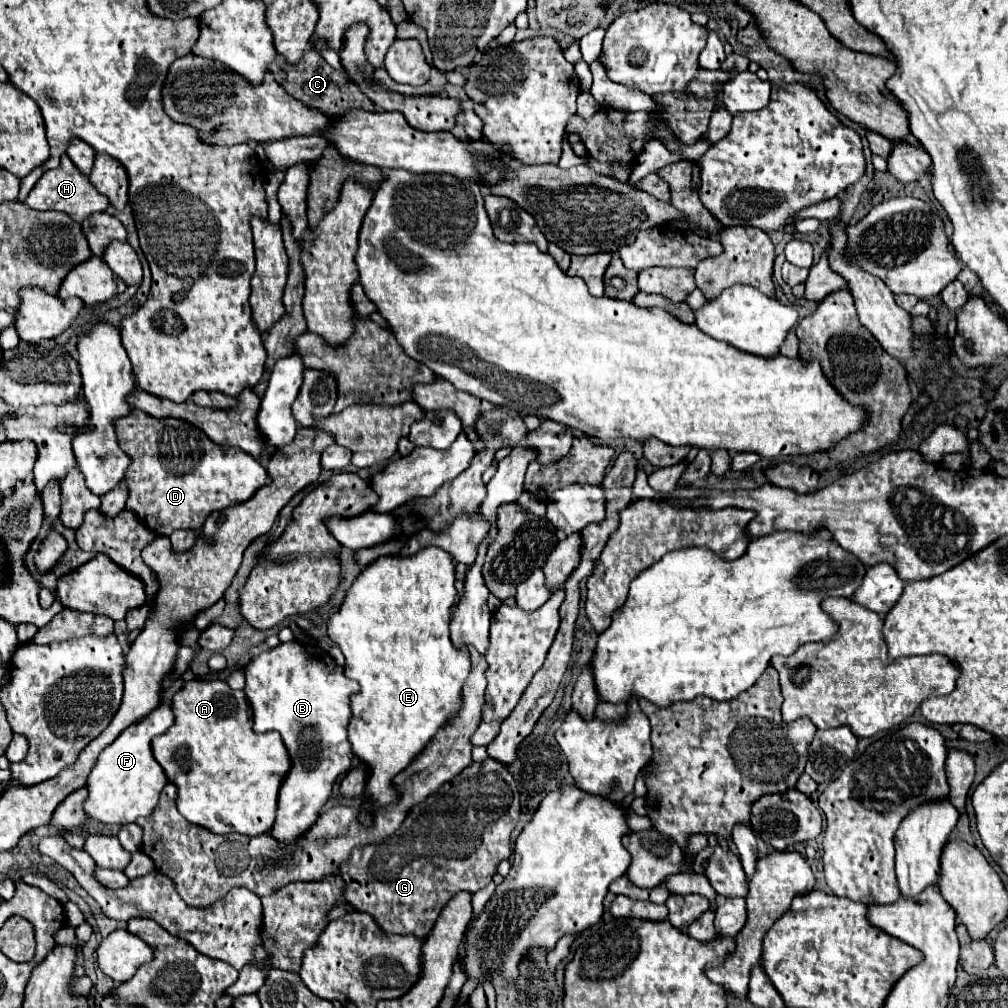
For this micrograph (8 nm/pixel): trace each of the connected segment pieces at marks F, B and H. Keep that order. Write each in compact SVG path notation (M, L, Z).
M160 703L148 717L130 725L118 739L100 753L94 769L88 775L86 789L88 797L84 801L84 813L90 819L96 819L104 824L128 824L135 822L138 817L148 817L158 805L160 791L166 785L166 773L152 757L150 741L164 733L174 723L174 715L168 703Z
M280 643L276 649L264 651L250 659L248 665L244 665L244 677L246 687L244 693L252 707L254 717L254 731L266 733L266 731L278 731L284 739L284 745L290 755L290 771L282 781L280 795L278 795L278 809L276 809L276 821L272 827L272 835L278 841L294 841L298 835L302 835L308 827L314 825L314 821L320 815L320 809L328 801L332 787L336 779L350 771L352 767L352 747L348 743L346 727L350 721L350 697L358 691L358 683L348 679L344 675L344 669L336 665L336 661L318 645L304 645L304 643Z
M62 155L62 161L60 161L60 167L54 169L54 171L46 171L38 183L34 185L34 189L30 191L30 195L24 199L24 203L32 209L40 209L40 211L46 211L46 209L54 209L54 211L64 211L68 213L70 217L74 217L74 221L82 223L88 215L96 213L96 211L106 211L108 209L108 201L106 197L102 197L88 181L88 177L84 177L76 167L74 163L70 161L68 155Z

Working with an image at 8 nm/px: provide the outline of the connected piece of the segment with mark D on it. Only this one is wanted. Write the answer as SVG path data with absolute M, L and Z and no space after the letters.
M136 411L116 423L118 429L118 443L122 451L132 457L132 465L126 471L126 487L128 487L128 501L126 509L136 513L138 519L158 535L170 535L176 529L202 529L204 519L218 509L226 509L234 503L242 503L250 499L260 487L270 483L268 471L246 451L237 447L221 447L210 441L202 429L190 425L182 419L166 417L150 417L144 411Z

